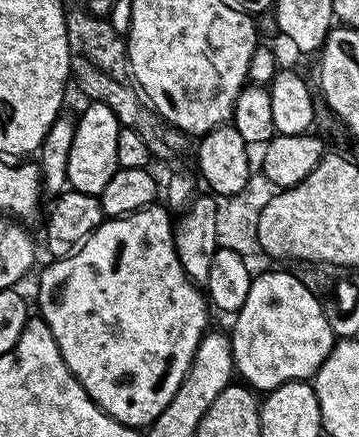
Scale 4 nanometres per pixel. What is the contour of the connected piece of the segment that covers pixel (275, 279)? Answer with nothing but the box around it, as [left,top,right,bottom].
[232,270,335,392]

